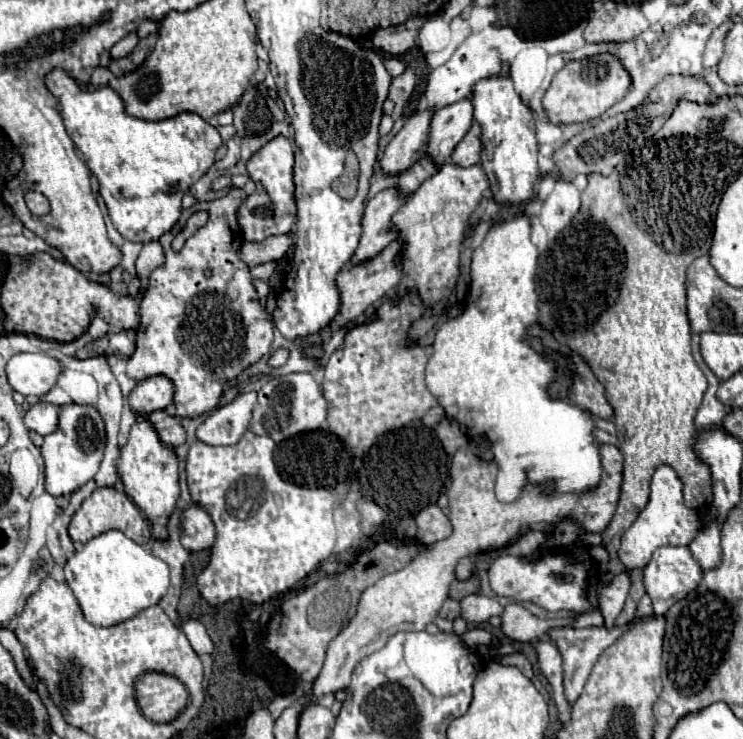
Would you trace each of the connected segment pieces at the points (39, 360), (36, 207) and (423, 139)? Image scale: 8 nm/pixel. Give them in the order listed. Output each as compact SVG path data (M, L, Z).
M17 353L7 361L5 371L9 385L17 393L39 397L55 385L61 367L55 359L41 353Z
M25 191L25 203L27 203L27 207L29 207L29 211L33 213L33 215L45 215L45 213L49 213L49 201L45 199L45 195L41 195L41 193L37 193L37 191Z
M425 107L405 121L403 129L393 137L393 141L385 149L385 155L381 159L383 173L403 173L421 159L429 143L431 117L433 111Z

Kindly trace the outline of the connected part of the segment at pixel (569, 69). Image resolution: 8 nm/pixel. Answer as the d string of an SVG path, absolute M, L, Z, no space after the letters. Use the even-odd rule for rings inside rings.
M599 53L581 61L569 61L555 75L549 91L543 97L543 107L547 109L547 115L555 125L583 123L603 115L609 107L619 103L629 93L631 85L631 75L623 67L623 63L611 53Z

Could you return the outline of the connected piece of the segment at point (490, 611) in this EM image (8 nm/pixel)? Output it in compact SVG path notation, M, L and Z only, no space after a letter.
M479 593L463 597L461 599L461 609L463 609L461 617L467 623L476 624L481 623L481 621L487 621L493 615L501 615L503 613L503 607L497 603L497 599L487 597L487 595L479 595Z

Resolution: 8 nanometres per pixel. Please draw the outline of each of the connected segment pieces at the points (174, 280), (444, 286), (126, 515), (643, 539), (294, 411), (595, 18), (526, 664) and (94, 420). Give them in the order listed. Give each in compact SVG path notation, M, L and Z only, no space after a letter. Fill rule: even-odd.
M233 187L225 197L205 203L195 203L191 209L187 209L177 223L177 231L185 227L185 221L195 211L209 211L209 221L205 227L201 227L193 237L187 239L185 247L175 253L171 249L171 241L175 239L177 231L165 233L159 243L165 251L165 263L157 267L149 277L149 287L141 301L141 323L137 329L137 349L131 355L127 363L127 377L141 381L155 375L165 375L175 389L173 405L175 405L175 417L187 419L187 417L201 417L217 407L225 383L239 377L247 367L257 363L261 357L271 353L273 345L273 319L271 313L259 303L259 295L255 291L251 269L241 263L241 257L237 251L243 245L241 229L237 223L237 209L245 199L245 191ZM205 269L211 269L213 275L205 279Z
M445 161L441 169L407 199L407 203L393 217L399 237L405 241L401 253L405 275L397 289L405 291L409 287L417 287L421 299L435 309L447 303L459 275L459 249L463 233L487 187L489 183L481 163L473 167L457 167L455 163Z
M99 487L83 501L83 505L75 511L71 523L69 523L69 537L75 543L87 543L89 539L109 531L109 529L119 529L123 531L129 539L133 539L139 545L149 545L151 541L151 525L145 521L141 511L135 507L135 503L123 493L117 491L115 487Z
M667 465L659 466L651 480L647 507L639 513L639 519L636 519L635 525L630 526L621 538L618 556L627 569L645 567L657 547L689 545L695 539L695 535L699 533L699 527L703 525L703 519L699 511L687 509L683 505L681 489L683 489L683 483L679 481L677 473Z
M289 373L267 381L259 389L259 399L249 421L249 431L269 435L275 443L289 439L301 431L315 431L325 423L327 403L311 373Z
M605 1L589 19L585 41L627 41L649 27L643 11L637 5Z
M513 653L501 657L501 664L517 667L517 669L519 669L519 671L521 671L521 673L528 678L534 676L532 665L529 661L527 661L527 659L525 659L525 657L523 657L523 654L521 653Z
M69 403L61 407L59 427L45 437L41 455L45 461L45 489L59 497L71 495L75 489L85 485L97 471L105 453L105 423L99 411L91 405Z

